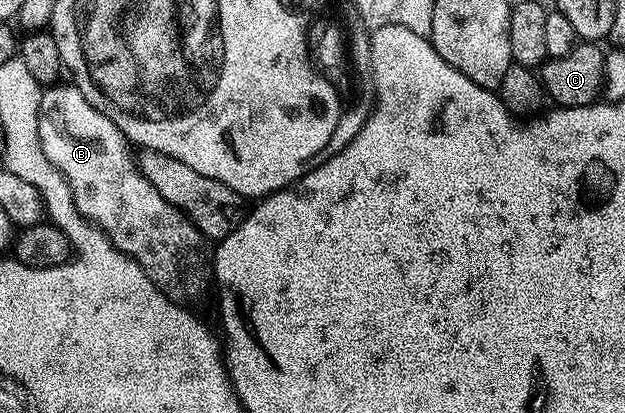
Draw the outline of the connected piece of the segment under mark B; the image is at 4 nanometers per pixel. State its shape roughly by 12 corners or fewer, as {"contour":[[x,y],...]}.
{"contour":[[72,83],[39,143],[75,207],[178,303],[211,285],[206,238]]}

